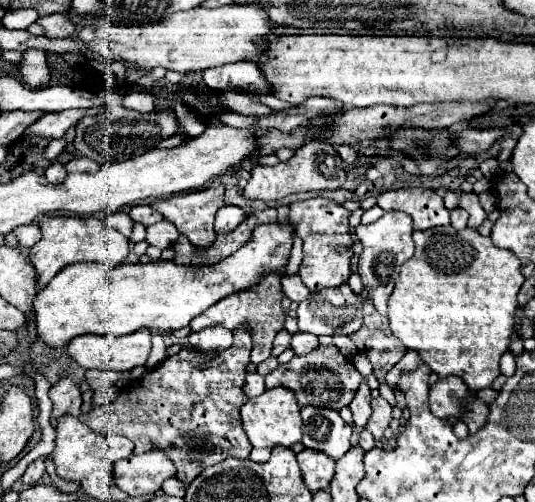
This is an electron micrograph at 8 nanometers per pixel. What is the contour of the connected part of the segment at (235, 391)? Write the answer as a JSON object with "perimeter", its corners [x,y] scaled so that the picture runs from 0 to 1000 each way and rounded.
{"perimeter":[[[428,689],[413,705],[383,709],[368,705],[368,697],[342,693],[335,705],[316,709],[286,737],[271,741],[267,753],[241,761],[219,789],[215,801],[178,813],[166,825],[151,825],[148,837],[159,841],[166,853],[189,865],[222,865],[241,873],[252,884],[252,904],[267,904],[275,896],[297,892],[308,896],[312,908],[331,928],[331,952],[353,964],[364,948],[372,948],[383,932],[436,908],[436,912],[462,912],[469,900],[465,876],[458,873],[458,857],[450,853],[447,813],[462,801],[454,781],[454,757],[465,729],[465,701],[469,689]]]}

